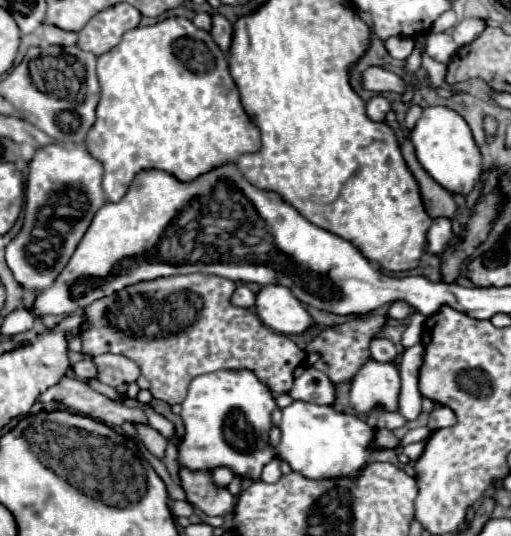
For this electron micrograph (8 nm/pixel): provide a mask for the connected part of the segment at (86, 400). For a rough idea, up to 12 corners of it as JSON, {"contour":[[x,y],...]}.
{"contour":[[64,376],[40,396],[70,412],[108,426],[146,422],[138,408],[126,408],[94,392],[76,376]]}

